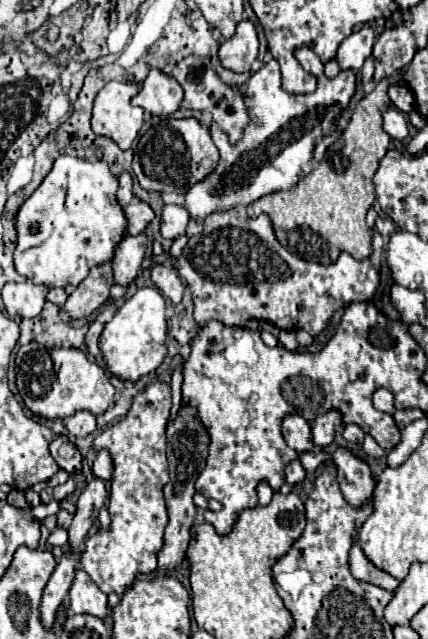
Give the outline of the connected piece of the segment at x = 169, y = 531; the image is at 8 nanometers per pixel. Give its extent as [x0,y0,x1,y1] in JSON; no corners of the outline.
[157,405,209,573]

